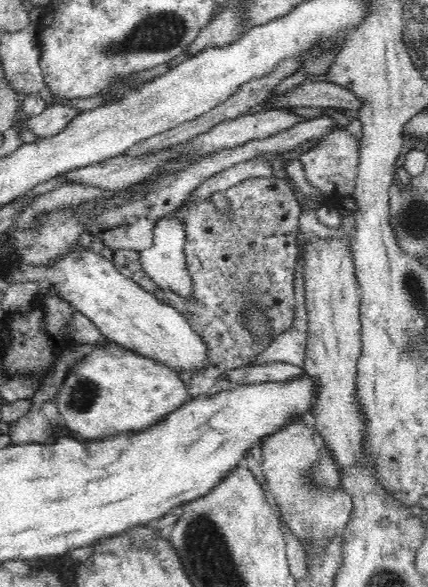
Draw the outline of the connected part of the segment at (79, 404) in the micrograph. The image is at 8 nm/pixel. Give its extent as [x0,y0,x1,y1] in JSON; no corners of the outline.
[55,342,190,440]

